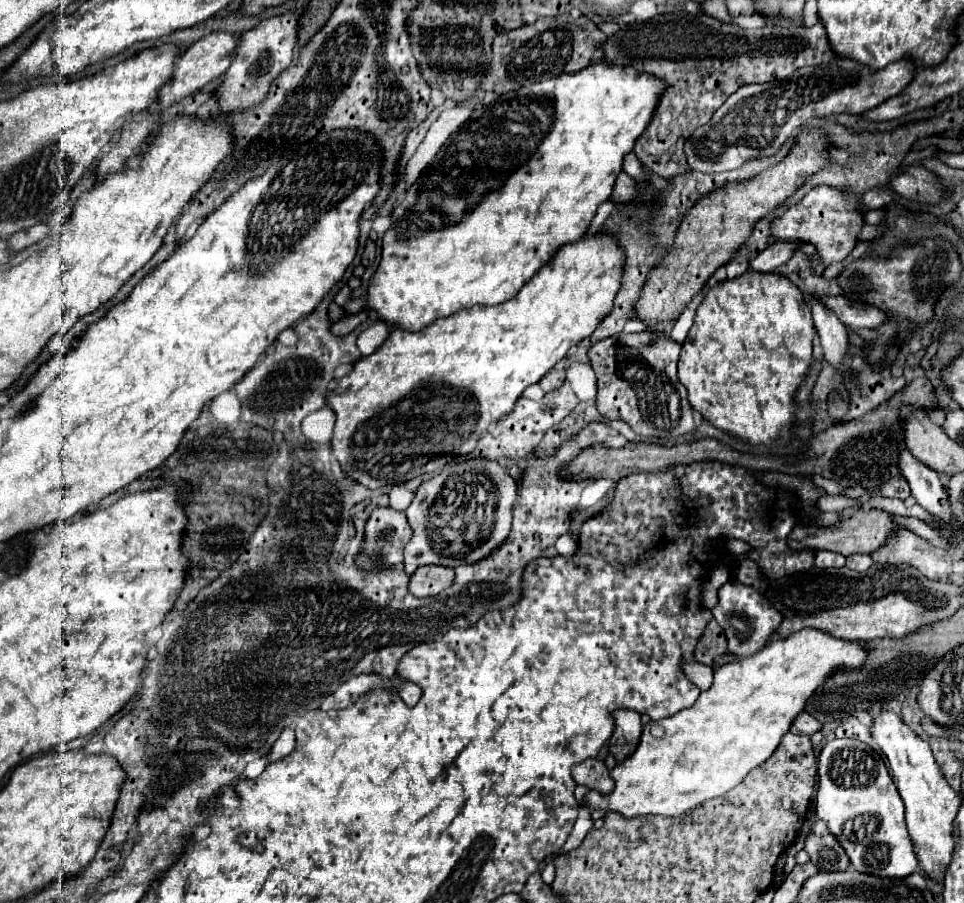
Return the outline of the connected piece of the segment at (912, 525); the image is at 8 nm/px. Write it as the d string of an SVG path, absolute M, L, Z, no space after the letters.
M892 515L892 520L900 526L906 526L906 528L918 534L922 539L930 542L930 544L944 549L948 548L948 543L945 538L943 538L937 531L931 529L922 520L898 515Z

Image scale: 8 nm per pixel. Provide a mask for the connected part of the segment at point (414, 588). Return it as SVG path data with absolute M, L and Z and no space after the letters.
M422 566L410 576L408 590L416 598L436 596L438 592L446 590L454 580L452 568L438 568L438 566Z

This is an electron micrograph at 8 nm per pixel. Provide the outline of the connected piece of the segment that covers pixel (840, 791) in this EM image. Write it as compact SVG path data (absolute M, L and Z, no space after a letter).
M840 738L824 744L818 758L818 792L816 792L816 818L822 820L830 834L842 844L850 862L858 872L870 872L874 876L908 876L916 870L918 860L912 848L912 840L904 822L904 808L898 790L888 776L884 760L864 742Z

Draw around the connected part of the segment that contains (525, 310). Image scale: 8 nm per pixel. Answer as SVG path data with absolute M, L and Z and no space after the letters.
M582 236L582 242L578 244L568 244L566 248L558 250L558 256L544 266L530 282L526 282L520 292L508 300L502 302L498 306L476 306L476 310L462 310L454 316L448 318L440 318L432 323L432 326L422 328L420 332L406 332L406 330L392 330L390 336L384 340L384 344L370 356L360 358L352 370L338 378L338 386L336 392L328 392L326 402L328 406L334 410L336 414L336 424L334 424L334 436L332 436L332 452L336 456L336 460L340 462L342 470L356 482L364 484L366 488L382 488L382 486L392 486L392 484L402 484L406 480L412 480L416 476L422 474L430 474L440 470L446 462L446 458L454 458L460 454L472 454L476 448L476 442L480 440L480 436L486 432L486 428L492 422L498 422L500 418L504 418L506 414L512 412L516 400L520 398L520 394L524 392L524 388L528 388L530 384L536 384L546 372L550 372L554 368L554 364L558 364L572 346L576 346L580 340L584 340L586 336L590 336L590 332L594 332L594 328L602 322L602 318L610 312L612 304L614 304L614 296L618 294L620 288L620 276L618 272L622 272L622 264L624 264L624 256L622 250L618 248L618 244L612 244L612 240L608 236Z

